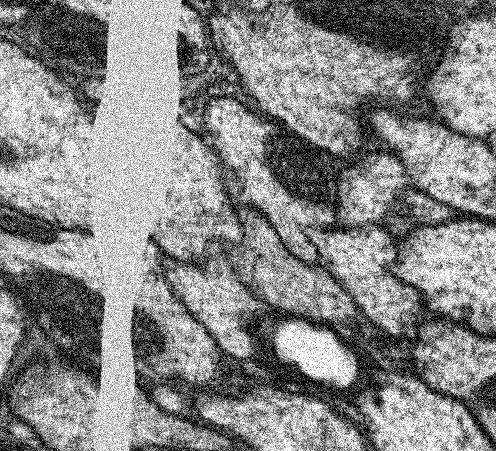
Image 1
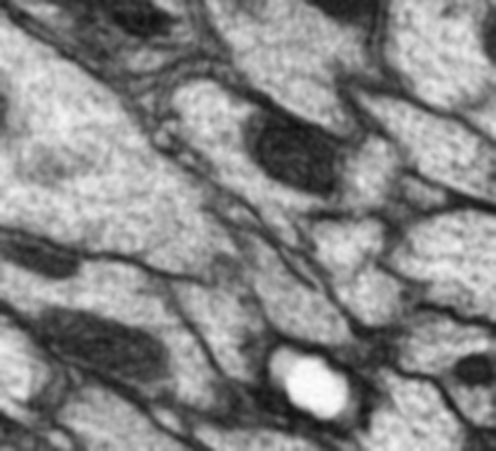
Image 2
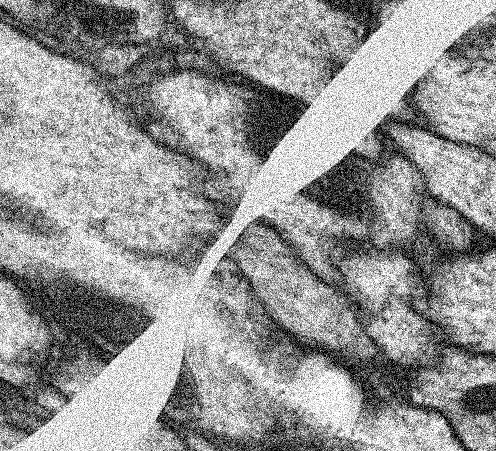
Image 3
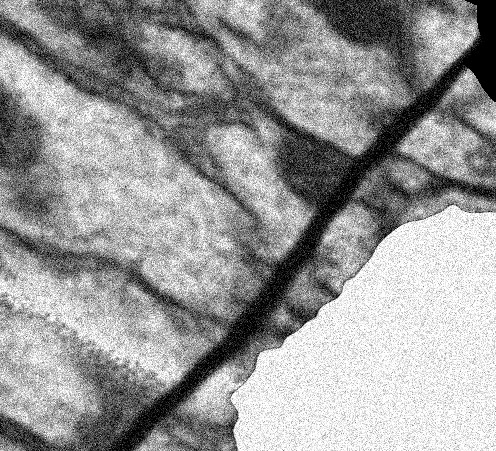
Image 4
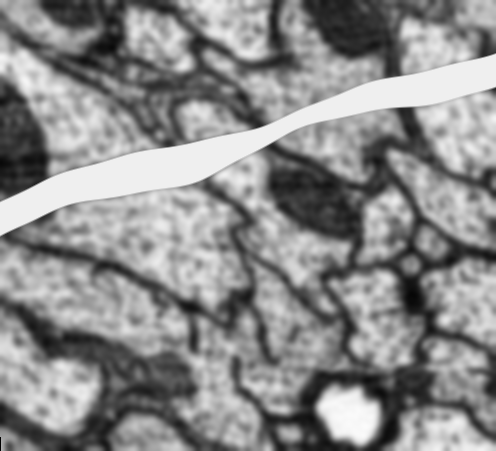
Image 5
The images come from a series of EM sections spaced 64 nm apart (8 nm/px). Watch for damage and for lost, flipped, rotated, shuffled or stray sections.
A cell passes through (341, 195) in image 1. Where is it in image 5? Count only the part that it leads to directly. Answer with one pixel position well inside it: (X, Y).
(387, 222)

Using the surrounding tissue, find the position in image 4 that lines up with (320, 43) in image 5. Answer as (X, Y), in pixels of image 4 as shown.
(329, 27)

